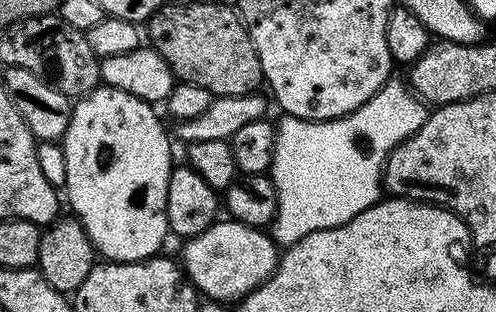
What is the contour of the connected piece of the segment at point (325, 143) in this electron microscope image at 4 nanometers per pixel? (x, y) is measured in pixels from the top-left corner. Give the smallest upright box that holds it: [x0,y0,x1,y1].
[268,76,428,246]

